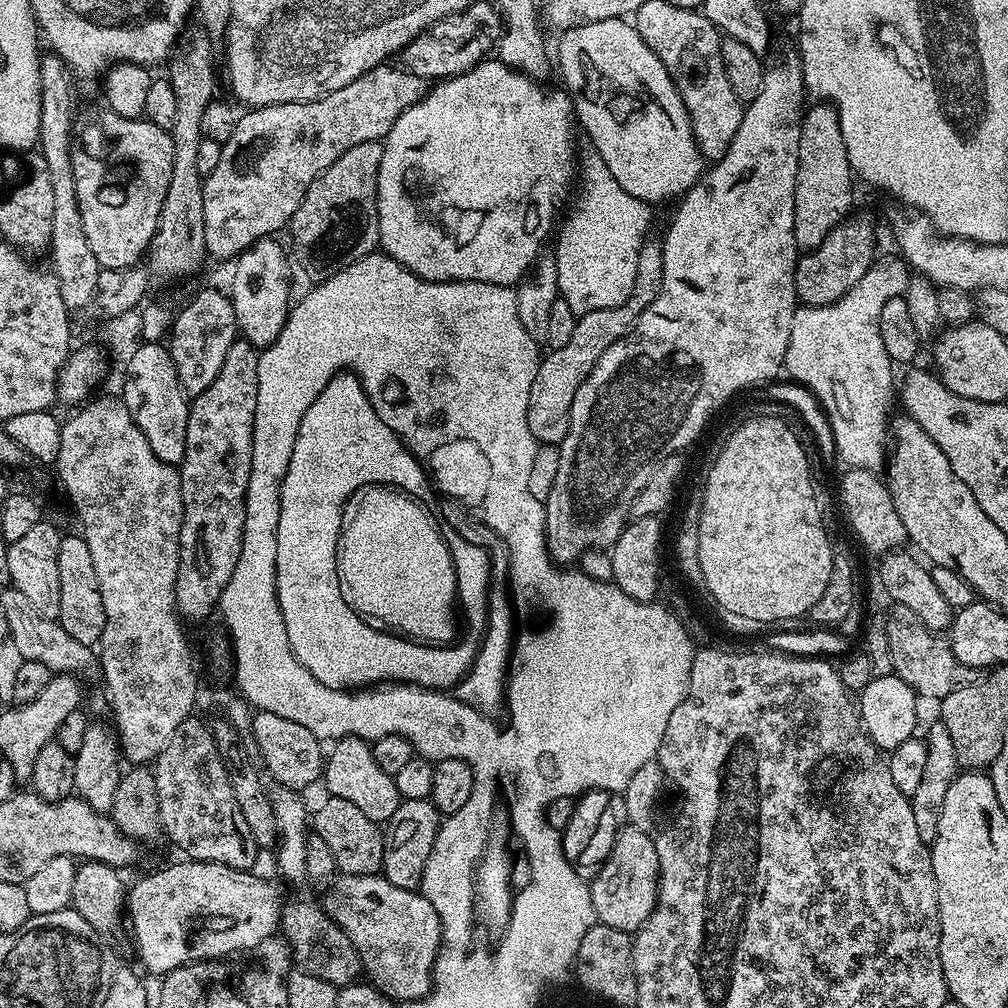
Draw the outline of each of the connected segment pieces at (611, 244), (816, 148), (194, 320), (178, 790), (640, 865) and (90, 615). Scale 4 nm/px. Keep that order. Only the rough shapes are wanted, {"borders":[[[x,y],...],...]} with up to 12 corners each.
{"borders":[[[595,148],[554,255],[582,318],[630,294],[653,209]],[[835,108],[800,131],[794,234],[817,248],[849,215],[854,181]],[[227,291],[175,313],[166,347],[185,396],[218,378],[237,338]],[[211,729],[154,761],[163,835],[190,860],[255,869]],[[625,823],[590,880],[597,921],[639,932],[660,885],[656,841]],[[83,535],[58,546],[60,625],[99,645],[106,610]]]}

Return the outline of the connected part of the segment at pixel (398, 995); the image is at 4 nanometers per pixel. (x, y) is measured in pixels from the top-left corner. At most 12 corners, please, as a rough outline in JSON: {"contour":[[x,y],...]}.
{"contour":[[340,874],[322,907],[393,1002],[432,989],[440,919],[383,874]]}

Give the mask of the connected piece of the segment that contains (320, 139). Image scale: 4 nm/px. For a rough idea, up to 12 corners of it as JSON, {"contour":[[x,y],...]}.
{"contour":[[385,62],[248,108],[203,177],[204,251],[289,227],[310,182],[383,141],[426,81]]}

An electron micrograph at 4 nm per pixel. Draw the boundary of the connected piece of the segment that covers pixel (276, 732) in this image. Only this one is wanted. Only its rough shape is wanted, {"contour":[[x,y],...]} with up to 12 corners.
{"contour":[[257,711],[250,740],[275,783],[305,790],[326,752],[306,726]]}

